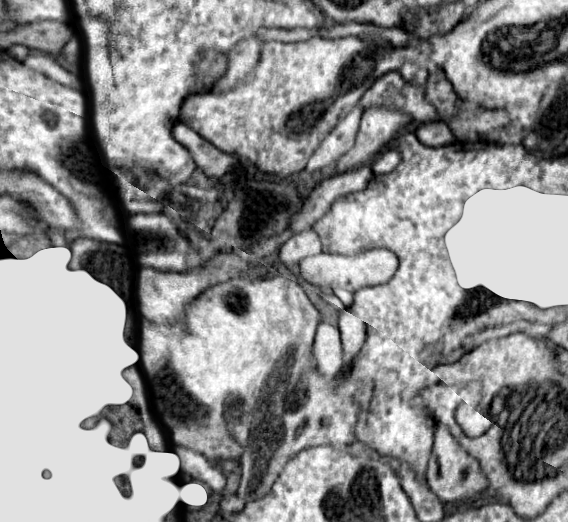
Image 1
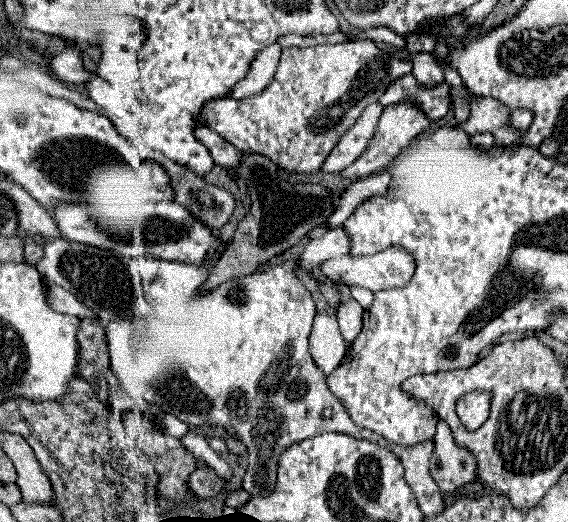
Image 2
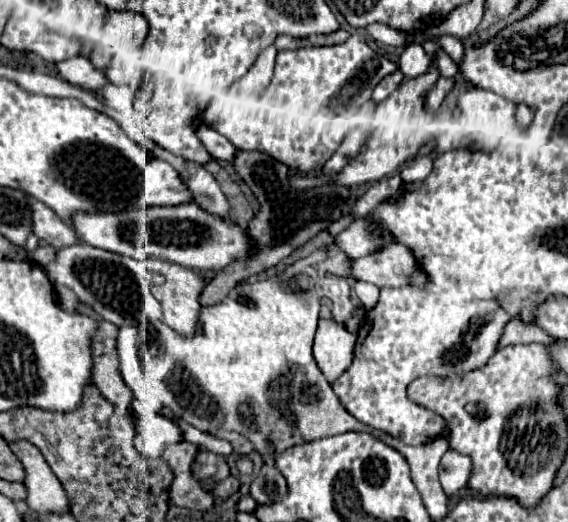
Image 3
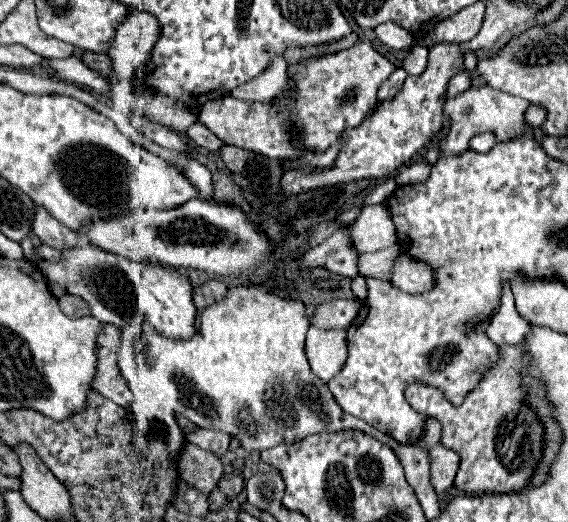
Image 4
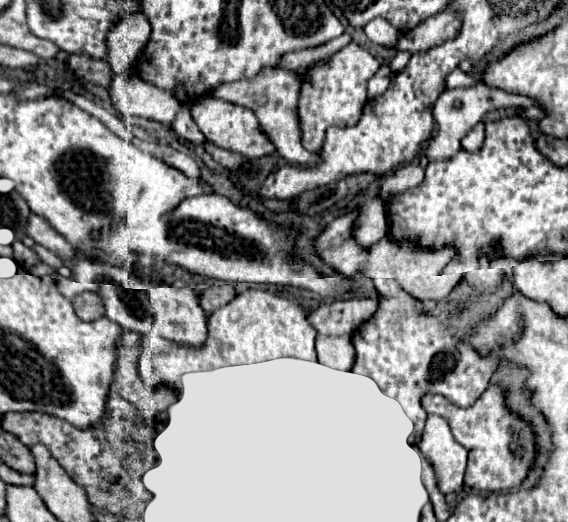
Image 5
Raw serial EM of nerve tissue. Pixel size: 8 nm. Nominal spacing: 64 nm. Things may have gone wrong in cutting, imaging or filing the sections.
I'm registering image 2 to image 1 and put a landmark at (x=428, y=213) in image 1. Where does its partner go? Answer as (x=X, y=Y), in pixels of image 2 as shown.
(x=445, y=217)

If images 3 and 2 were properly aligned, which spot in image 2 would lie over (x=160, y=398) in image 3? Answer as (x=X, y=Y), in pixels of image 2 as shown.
(x=154, y=396)

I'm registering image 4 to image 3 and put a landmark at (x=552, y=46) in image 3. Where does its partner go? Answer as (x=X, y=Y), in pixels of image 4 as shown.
(x=558, y=48)

